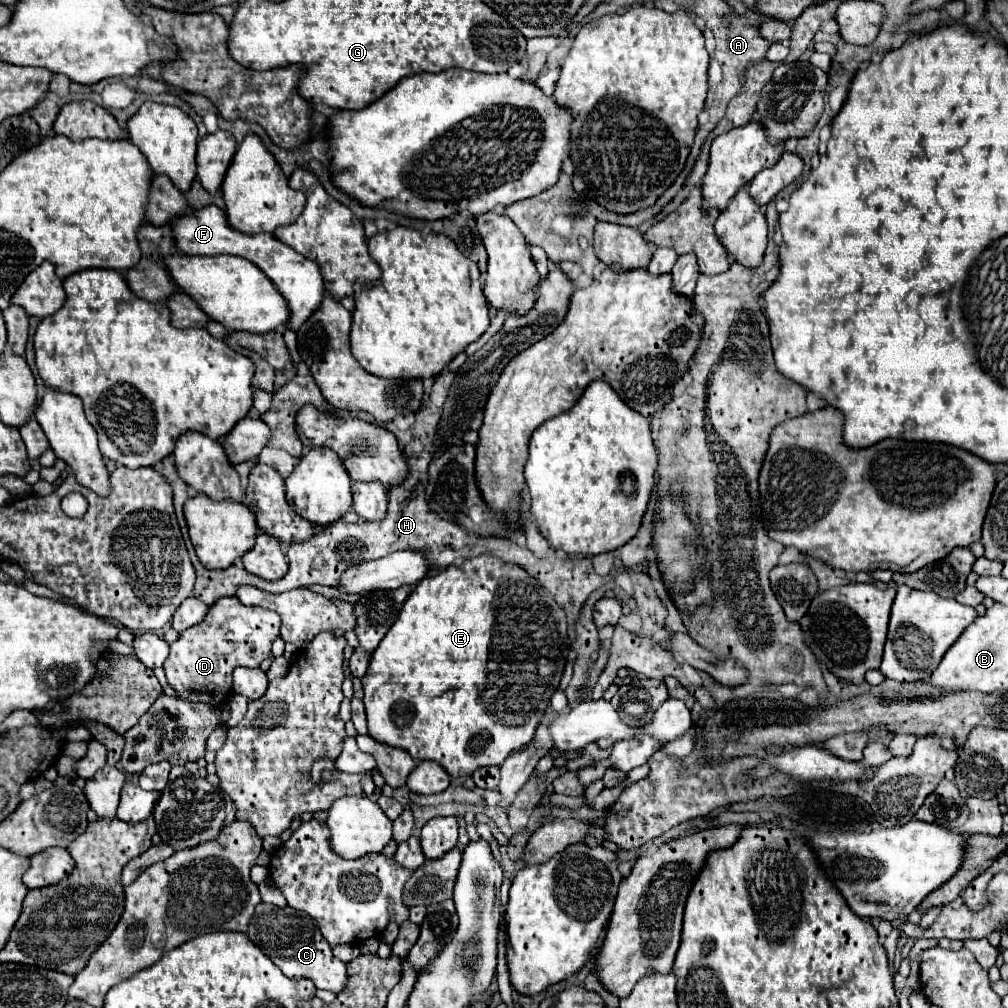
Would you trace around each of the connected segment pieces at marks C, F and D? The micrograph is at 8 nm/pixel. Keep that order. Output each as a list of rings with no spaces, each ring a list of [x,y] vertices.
[[[260,902],[254,918],[250,920],[248,938],[274,962],[288,978],[310,978],[318,990],[342,992],[348,982],[346,964],[340,962],[334,954],[330,944],[324,940],[322,932],[318,930],[314,918],[306,912],[294,910],[290,906],[278,908],[274,904]]]
[[[206,206],[196,210],[194,214],[186,214],[182,222],[172,222],[174,226],[174,240],[178,242],[178,250],[190,256],[216,256],[216,254],[234,254],[240,258],[246,258],[254,262],[274,284],[278,284],[278,290],[282,296],[286,296],[286,302],[292,310],[290,324],[286,328],[298,330],[300,324],[310,318],[314,310],[318,310],[322,298],[324,298],[324,280],[320,266],[308,260],[306,256],[294,252],[290,246],[280,242],[274,234],[244,234],[240,230],[234,230],[228,220],[226,212],[218,206]]]
[[[234,596],[220,598],[198,626],[184,630],[180,634],[178,642],[174,642],[170,646],[170,654],[164,662],[164,672],[166,672],[168,684],[176,690],[176,694],[182,700],[210,702],[212,706],[220,706],[228,700],[228,696],[232,692],[232,670],[236,666],[258,668],[262,660],[272,658],[270,648],[278,636],[280,636],[280,616],[276,612],[266,610],[266,608],[248,608],[242,602],[238,602],[238,598],[234,598]]]

